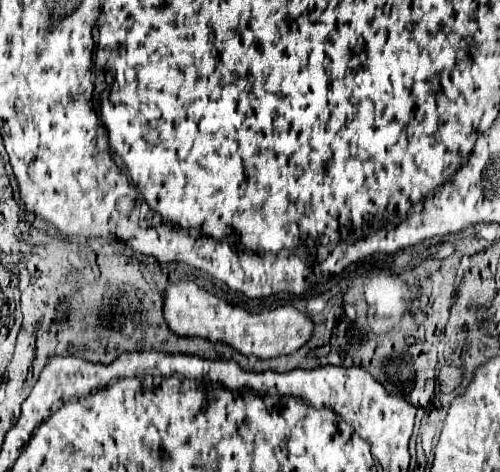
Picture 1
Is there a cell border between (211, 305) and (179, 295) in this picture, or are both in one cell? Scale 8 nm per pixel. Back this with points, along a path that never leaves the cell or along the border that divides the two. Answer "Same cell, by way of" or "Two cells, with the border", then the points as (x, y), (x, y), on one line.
Same cell, by way of (183, 291)

